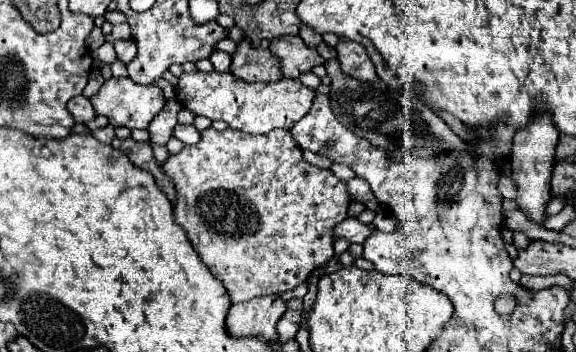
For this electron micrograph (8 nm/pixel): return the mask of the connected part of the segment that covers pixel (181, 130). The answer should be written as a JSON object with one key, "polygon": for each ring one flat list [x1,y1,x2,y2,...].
{"polygon":[[177,125,175,127,175,137,181,139,185,145,195,145,201,139,201,133,193,125]]}

